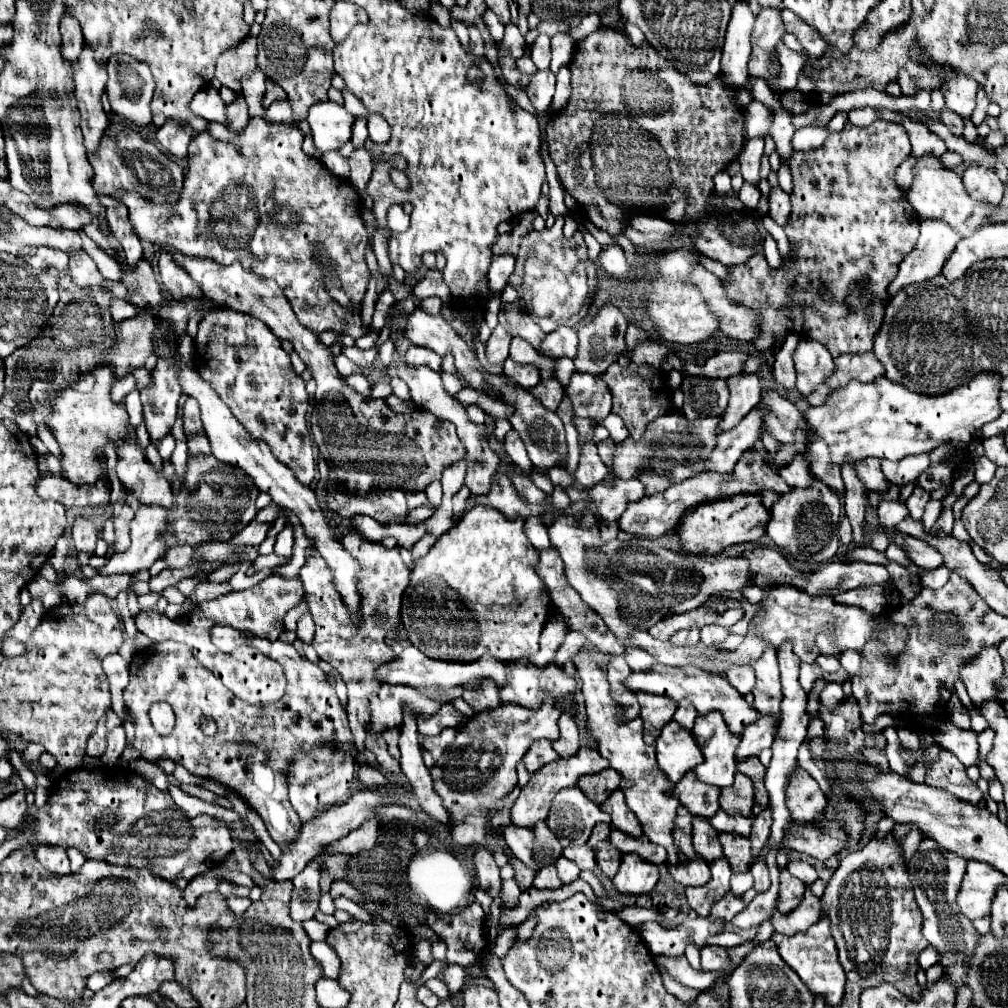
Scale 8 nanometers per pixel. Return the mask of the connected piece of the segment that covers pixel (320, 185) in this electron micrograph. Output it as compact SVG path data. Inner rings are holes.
M260 117L251 118L248 127L240 131L240 135L230 143L216 141L210 133L200 133L190 143L190 169L184 181L182 197L176 205L168 207L164 203L144 201L136 191L120 191L114 195L114 199L122 201L130 209L130 221L142 241L154 245L170 245L188 257L206 257L222 265L240 261L244 269L250 269L260 277L276 279L292 303L298 321L310 331L338 331L360 339L370 333L370 325L358 323L360 305L370 281L370 271L364 261L368 239L364 221L360 217L362 197L350 185L350 181L332 175L320 161L308 157L302 151L302 141L304 133L296 125L270 123ZM318 255L322 257L322 263L336 265L334 275L342 281L342 289L350 297L354 309L322 313L326 307L336 309L340 305L334 305L336 301L330 297L330 293L326 293L326 271L322 269L322 263L316 261Z

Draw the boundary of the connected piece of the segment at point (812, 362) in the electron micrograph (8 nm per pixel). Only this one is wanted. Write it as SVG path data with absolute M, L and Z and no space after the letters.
M802 339L794 353L796 369L796 389L802 395L810 395L820 383L824 383L834 373L834 359L828 349L812 339Z

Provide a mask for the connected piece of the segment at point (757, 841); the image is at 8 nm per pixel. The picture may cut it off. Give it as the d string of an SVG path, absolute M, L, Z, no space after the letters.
M766 809L756 817L754 829L750 833L754 853L760 853L760 849L766 845L766 837L770 835L770 825L772 825L772 813L770 813L770 809Z

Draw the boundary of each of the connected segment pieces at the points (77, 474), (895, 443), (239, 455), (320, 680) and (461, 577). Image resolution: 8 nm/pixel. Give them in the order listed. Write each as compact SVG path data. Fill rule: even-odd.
M96 367L78 383L62 389L52 401L52 415L48 417L46 425L62 451L62 477L74 485L90 485L98 481L102 471L96 461L96 453L104 451L108 443L120 445L128 439L126 407L124 403L116 405L110 399L110 387L114 381L116 375L112 367Z
M980 373L980 377L974 377L974 381L942 395L920 395L886 377L876 379L874 383L850 381L850 385L828 395L824 405L810 407L804 413L808 427L796 429L792 443L780 443L776 457L770 457L770 453L762 445L762 435L748 451L760 453L762 461L772 471L778 471L788 465L794 455L804 455L804 451L808 449L808 439L812 435L824 439L832 453L832 465L836 467L844 465L846 457L852 461L860 461L866 457L900 461L906 455L932 453L944 443L950 443L956 449L966 449L984 423L1000 417L1000 381L1002 377Z
M194 363L182 365L182 391L184 391L186 397L196 399L198 405L200 405L200 415L202 415L206 437L212 445L212 455L218 461L222 461L226 465L232 465L232 467L238 467L244 473L248 473L254 479L254 483L260 491L268 493L274 503L290 509L300 519L306 533L310 537L314 537L314 549L318 549L318 553L326 559L326 563L328 563L328 567L334 575L334 585L342 593L344 603L352 609L352 613L358 611L358 605L360 605L360 597L358 597L358 591L356 591L356 579L358 579L358 573L360 573L358 561L354 561L352 555L346 549L342 549L342 545L336 541L336 533L328 525L326 513L320 507L320 503L316 501L314 491L310 487L302 485L286 465L276 461L276 457L272 455L270 447L264 441L250 437L250 433L236 421L236 417L232 415L228 405L218 397L218 393L210 387L210 383L206 383L200 377Z
M172 641L152 645L148 651L134 655L130 663L130 685L124 691L124 701L136 719L133 747L142 751L142 755L150 761L172 759L184 765L188 773L220 781L232 789L248 803L248 807L260 813L270 837L284 849L286 843L300 833L300 817L288 801L288 763L296 753L310 751L312 741L350 737L350 729L346 711L342 709L334 687L328 683L326 673L318 665L310 663L306 657L302 659L294 645L282 641L264 641L264 645L266 653L288 669L288 689L280 699L282 706L268 705L262 709L236 699L232 691L224 689L222 681L214 673L192 659L186 645L176 645ZM290 671L296 671L296 675L290 675ZM156 701L164 701L174 709L176 725L170 735L156 733L150 723L149 709ZM202 717L212 717L218 723L218 733L214 737L202 735ZM278 738L284 738L284 741L278 743Z
M476 505L448 533L438 537L428 555L420 557L410 573L410 587L426 585L428 579L440 577L446 587L456 591L478 623L480 653L496 655L500 661L516 661L538 653L538 639L550 605L544 583L534 571L538 551L522 527L522 519L508 521L496 509Z

